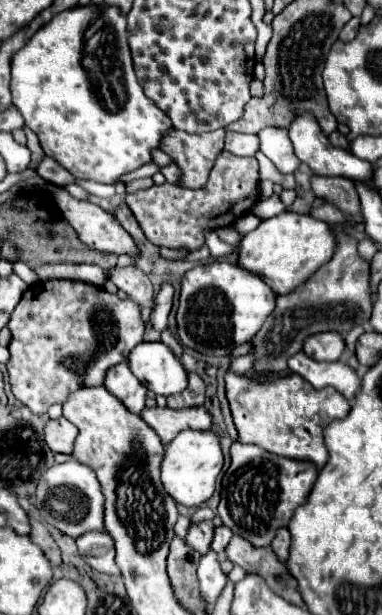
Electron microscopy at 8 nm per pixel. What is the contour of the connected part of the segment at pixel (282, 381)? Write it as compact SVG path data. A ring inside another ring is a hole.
M228 370L226 396L232 408L240 442L256 444L278 456L310 460L318 468L322 468L322 464L328 460L328 450L324 446L324 428L332 420L346 418L350 412L350 402L338 390L316 390L298 374L260 382Z

